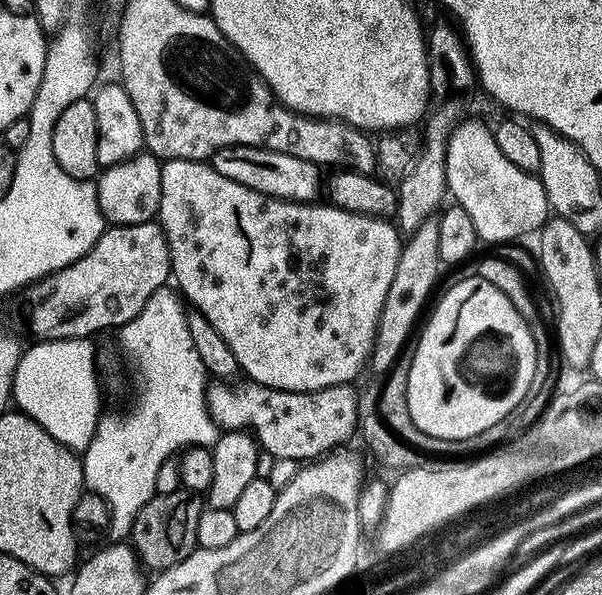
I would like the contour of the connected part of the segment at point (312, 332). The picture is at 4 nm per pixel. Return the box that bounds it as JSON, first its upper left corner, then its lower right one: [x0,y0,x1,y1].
[157,160,401,392]

